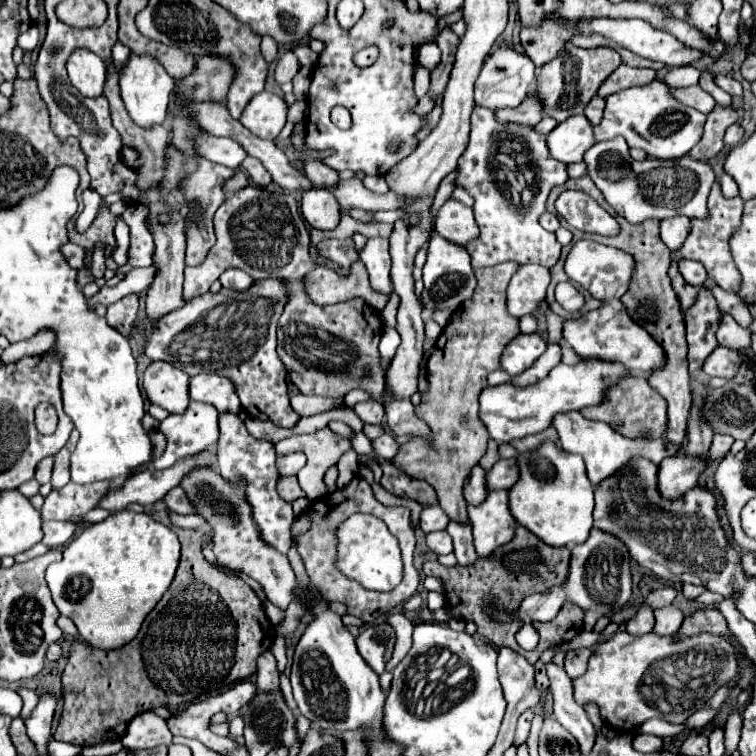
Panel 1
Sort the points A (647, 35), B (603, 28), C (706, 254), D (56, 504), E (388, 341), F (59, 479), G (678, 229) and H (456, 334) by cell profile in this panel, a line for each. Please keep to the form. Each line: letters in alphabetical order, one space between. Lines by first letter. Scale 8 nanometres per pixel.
A B
C
D
E
F
G
H

